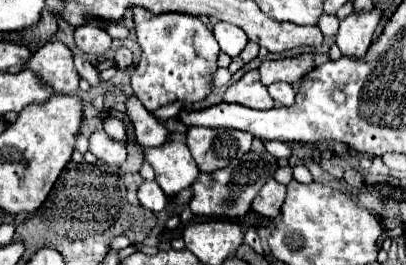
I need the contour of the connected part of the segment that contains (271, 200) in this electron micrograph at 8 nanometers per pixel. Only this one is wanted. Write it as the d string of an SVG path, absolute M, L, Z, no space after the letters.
M269 180L261 190L259 194L255 196L253 200L253 210L261 216L267 216L267 218L275 218L283 206L283 200L285 200L285 186L275 182L275 180Z

